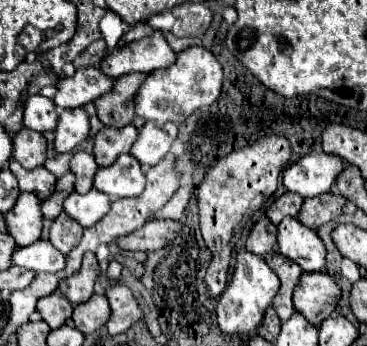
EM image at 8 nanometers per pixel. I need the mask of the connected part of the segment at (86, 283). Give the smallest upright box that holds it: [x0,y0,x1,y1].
[60,253,100,305]

